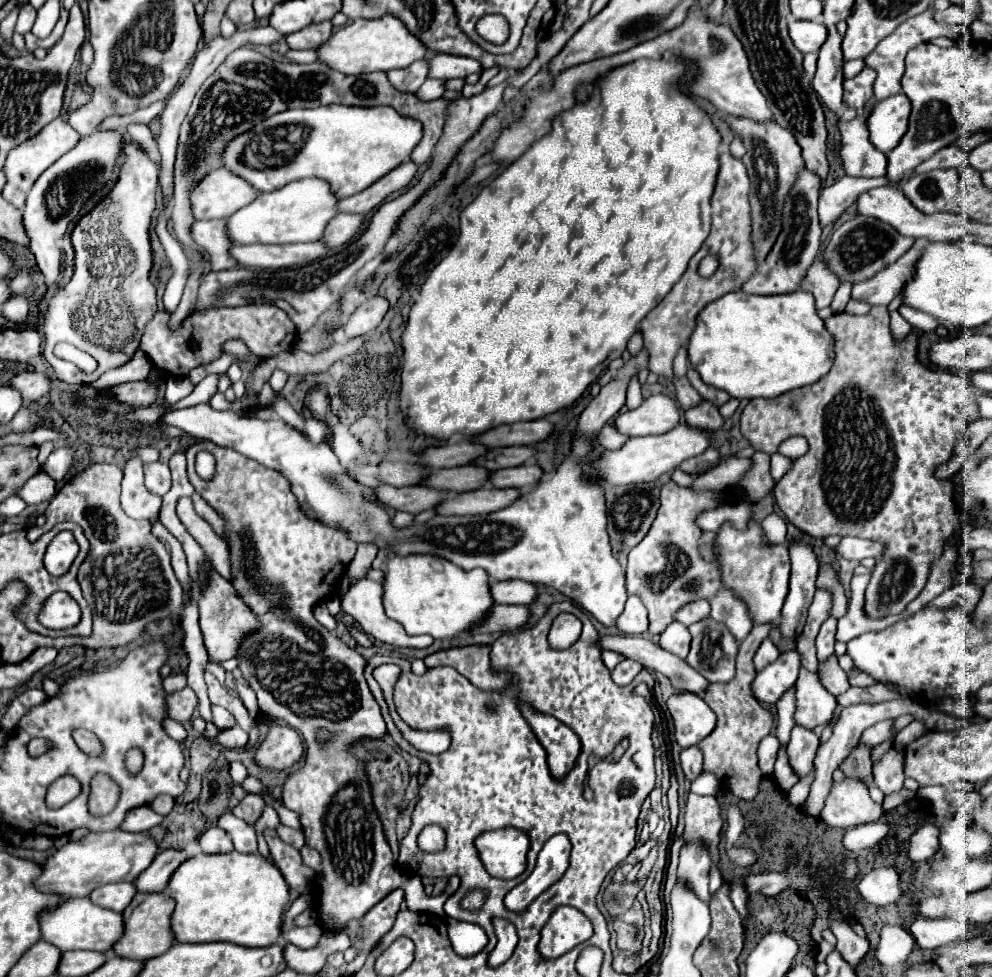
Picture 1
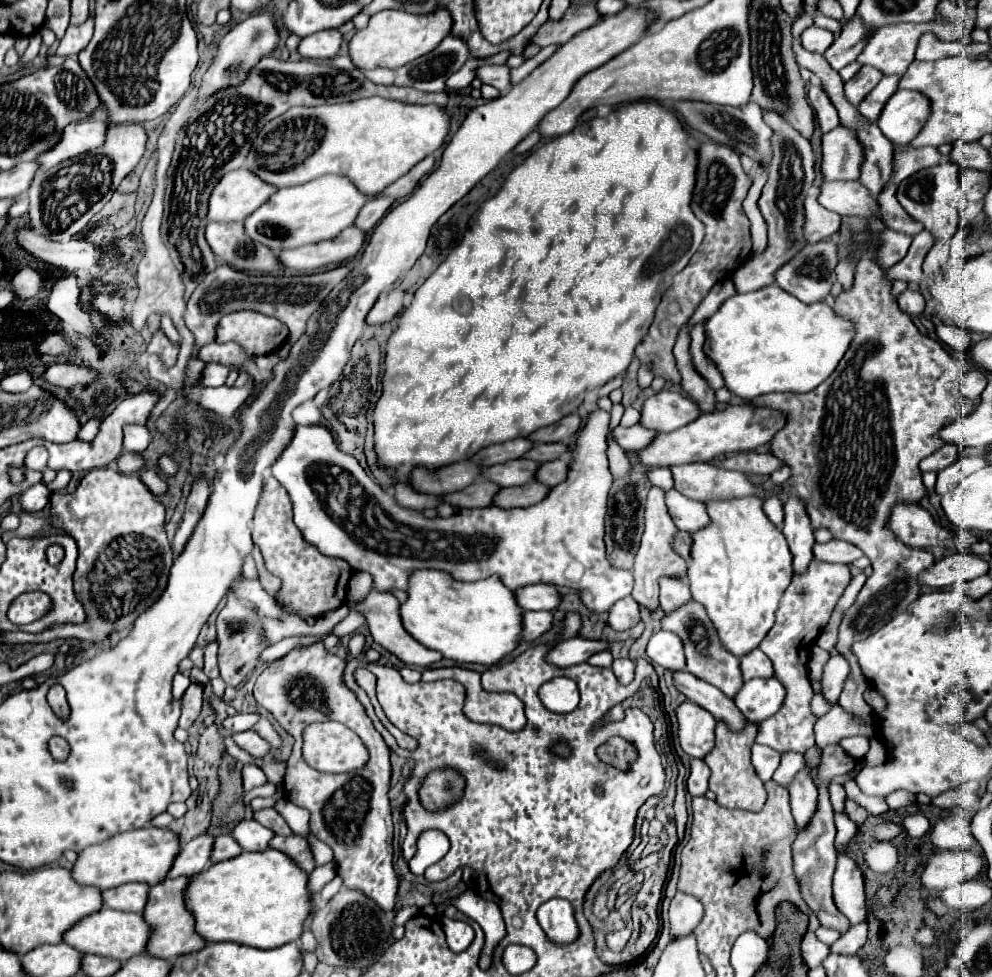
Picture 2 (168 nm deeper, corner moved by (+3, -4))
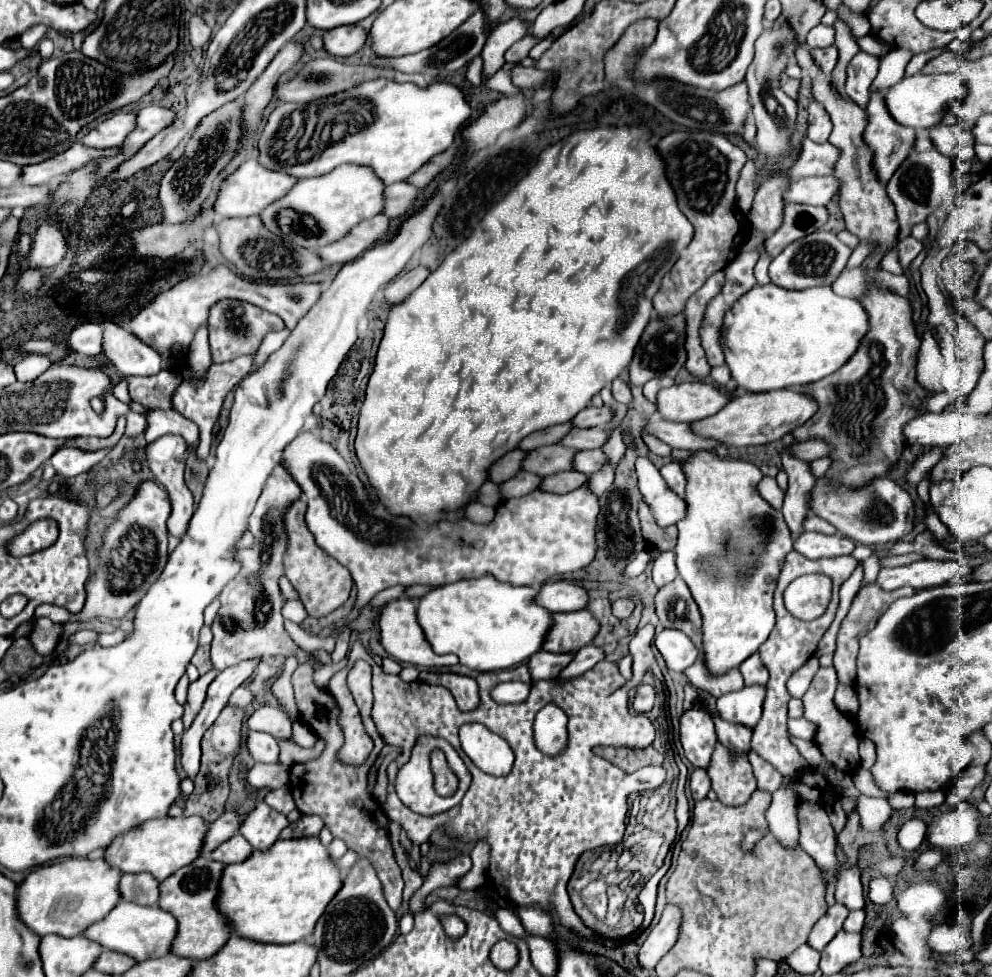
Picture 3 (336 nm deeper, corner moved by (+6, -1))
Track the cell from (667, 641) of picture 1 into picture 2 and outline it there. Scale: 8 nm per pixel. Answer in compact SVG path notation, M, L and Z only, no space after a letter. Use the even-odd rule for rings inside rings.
M657 632L647 644L647 656L651 662L667 668L667 670L685 670L685 654L683 642L673 632Z

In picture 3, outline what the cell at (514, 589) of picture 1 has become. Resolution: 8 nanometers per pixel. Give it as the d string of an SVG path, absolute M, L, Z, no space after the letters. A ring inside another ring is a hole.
M548 581L540 587L538 597L534 597L542 607L550 609L550 613L568 613L580 611L586 607L588 595L582 587L568 581Z

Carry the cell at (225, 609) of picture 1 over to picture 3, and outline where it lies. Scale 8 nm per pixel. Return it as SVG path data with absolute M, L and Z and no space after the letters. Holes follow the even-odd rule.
M210 669L198 681L190 683L190 687L188 687L188 699L186 699L186 705L184 705L184 717L182 717L184 727L190 727L190 723L198 715L198 711L200 711L200 707L204 703L204 697L206 697L206 689L214 681L216 675L218 675L218 671L216 669Z

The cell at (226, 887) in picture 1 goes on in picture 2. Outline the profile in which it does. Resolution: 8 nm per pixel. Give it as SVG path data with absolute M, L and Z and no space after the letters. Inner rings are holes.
M275 848L265 852L241 852L233 860L213 864L205 872L193 876L191 884L185 890L187 908L195 914L197 932L207 942L239 942L245 946L271 950L289 942L299 942L305 924L313 918L315 908L311 904L311 892L307 888L309 874L301 870L287 854Z

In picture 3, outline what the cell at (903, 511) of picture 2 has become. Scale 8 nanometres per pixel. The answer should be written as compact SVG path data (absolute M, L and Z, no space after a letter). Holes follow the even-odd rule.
M818 479L810 493L810 509L830 521L844 537L850 537L862 545L896 543L912 531L914 503L908 491L896 485L892 479L876 479L862 489L832 489L824 479Z

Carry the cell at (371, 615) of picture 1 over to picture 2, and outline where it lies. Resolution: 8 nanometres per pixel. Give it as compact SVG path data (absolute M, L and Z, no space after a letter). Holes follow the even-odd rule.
M369 592L369 596L353 606L353 610L359 610L365 614L367 618L367 624L369 624L369 630L371 630L371 636L377 644L381 644L385 650L389 650L391 654L395 654L401 662L409 664L409 666L421 666L421 668L427 668L435 662L439 662L443 656L439 652L433 652L429 648L425 648L421 642L417 642L405 628L403 628L403 622L401 622L401 614L399 614L399 600L389 594L389 592Z

